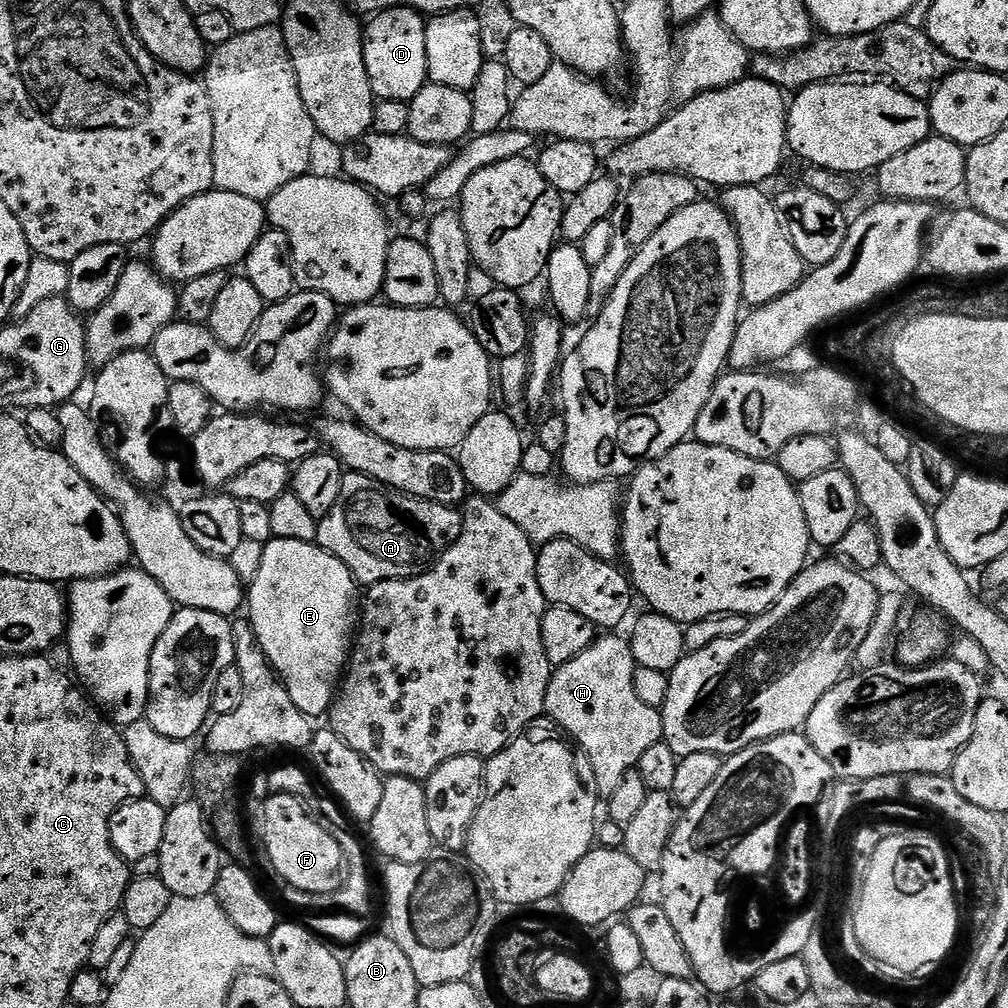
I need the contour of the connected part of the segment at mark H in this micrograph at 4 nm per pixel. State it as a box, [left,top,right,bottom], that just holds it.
[544,634,664,798]

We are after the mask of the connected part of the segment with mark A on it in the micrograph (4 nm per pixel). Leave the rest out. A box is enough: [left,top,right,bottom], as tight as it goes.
[316,472,464,585]

